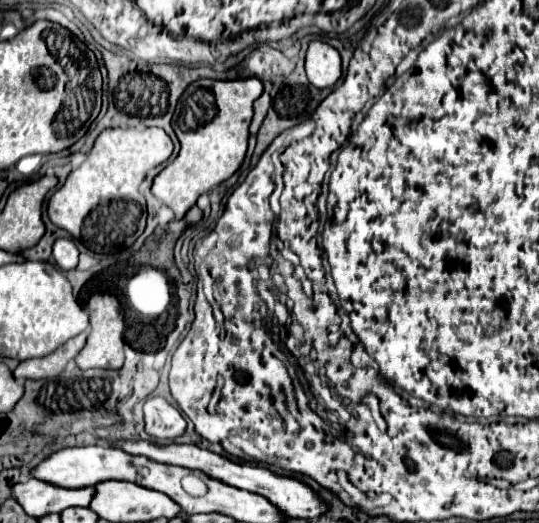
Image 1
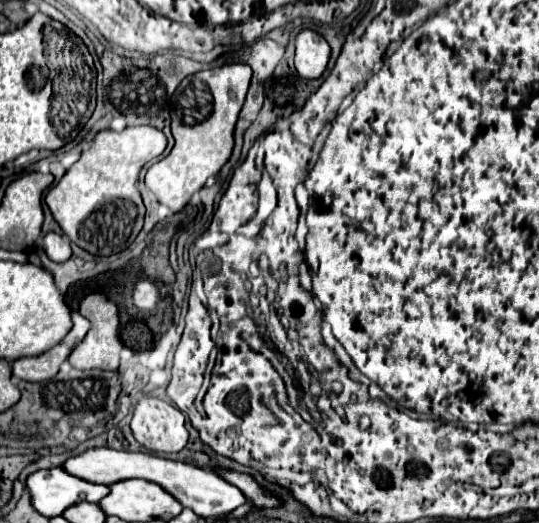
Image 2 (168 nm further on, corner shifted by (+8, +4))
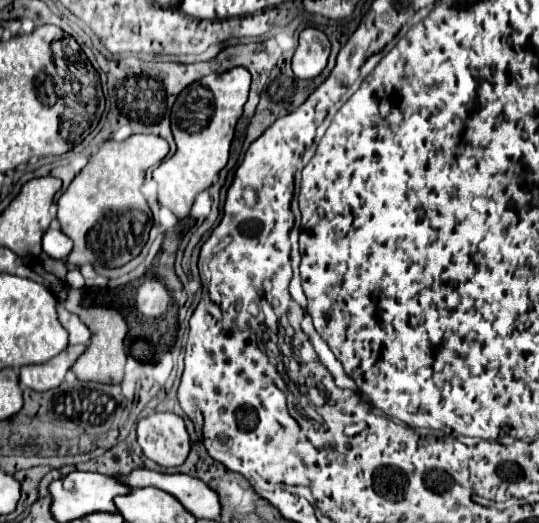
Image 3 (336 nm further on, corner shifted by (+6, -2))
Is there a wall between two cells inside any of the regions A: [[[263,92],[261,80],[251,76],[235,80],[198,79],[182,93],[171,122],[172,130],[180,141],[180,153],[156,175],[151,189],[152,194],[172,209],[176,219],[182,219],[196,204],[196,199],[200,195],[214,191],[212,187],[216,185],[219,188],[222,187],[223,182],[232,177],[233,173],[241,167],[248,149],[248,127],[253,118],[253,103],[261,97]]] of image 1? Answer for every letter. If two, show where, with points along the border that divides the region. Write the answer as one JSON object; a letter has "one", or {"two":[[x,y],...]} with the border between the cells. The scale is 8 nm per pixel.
{"A":"one"}

